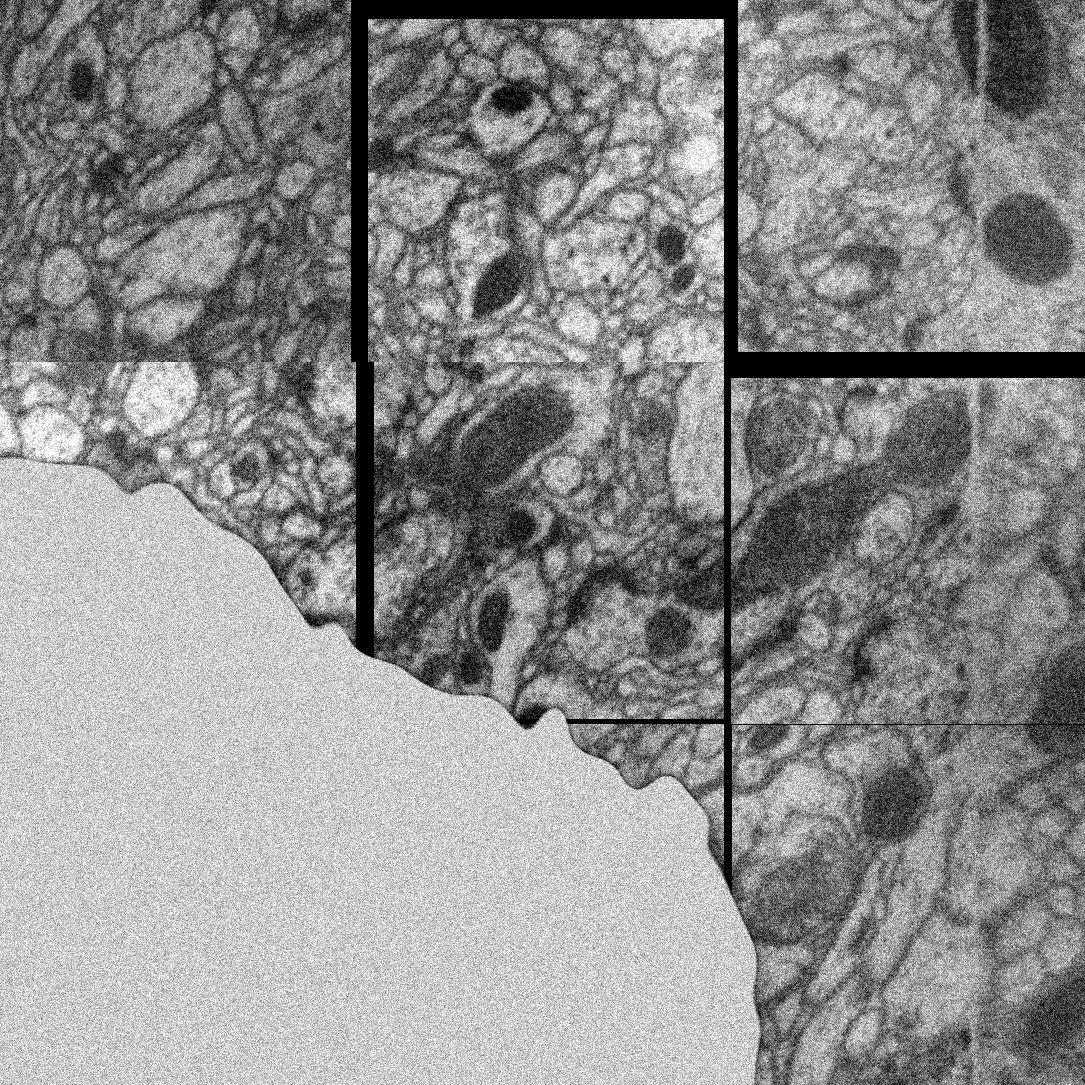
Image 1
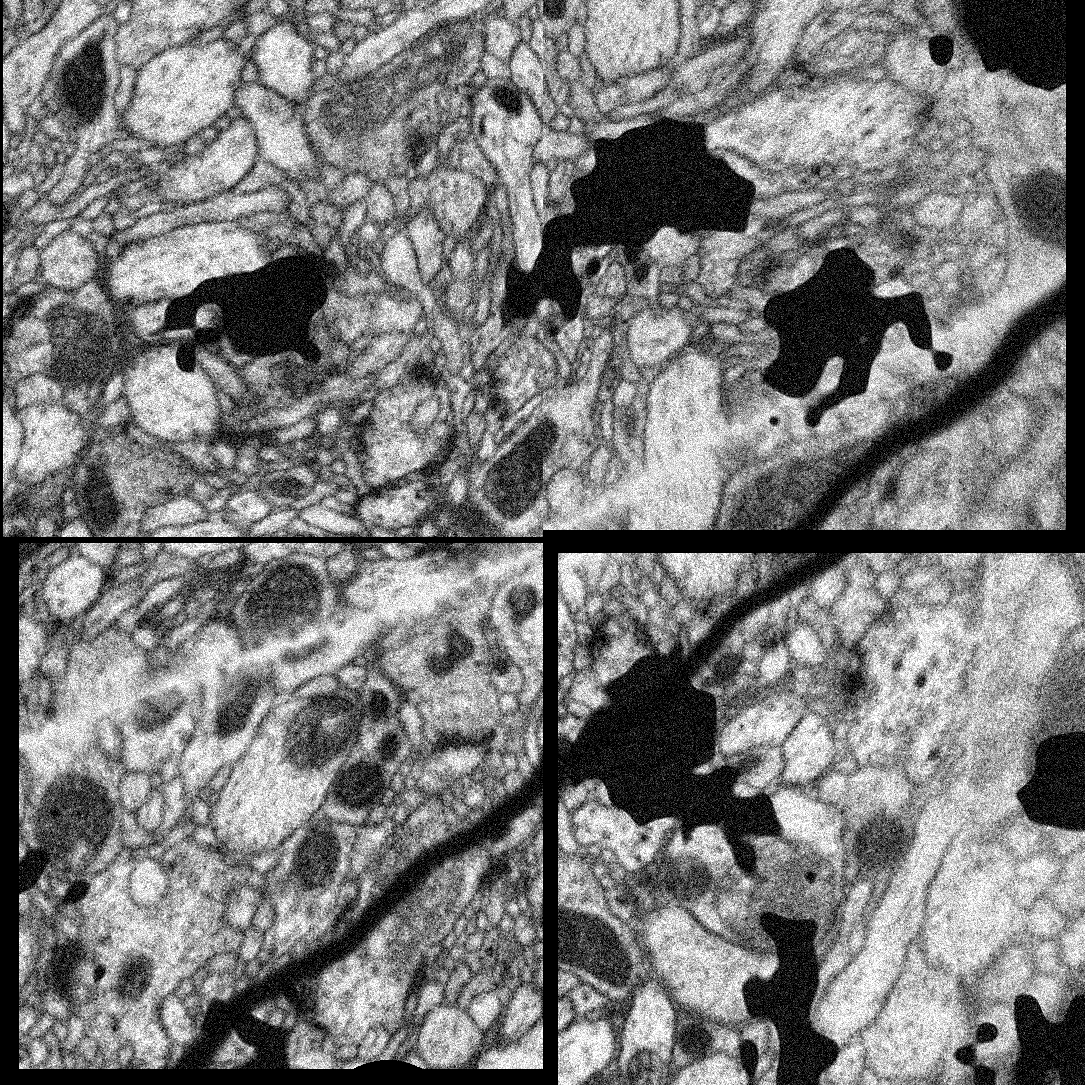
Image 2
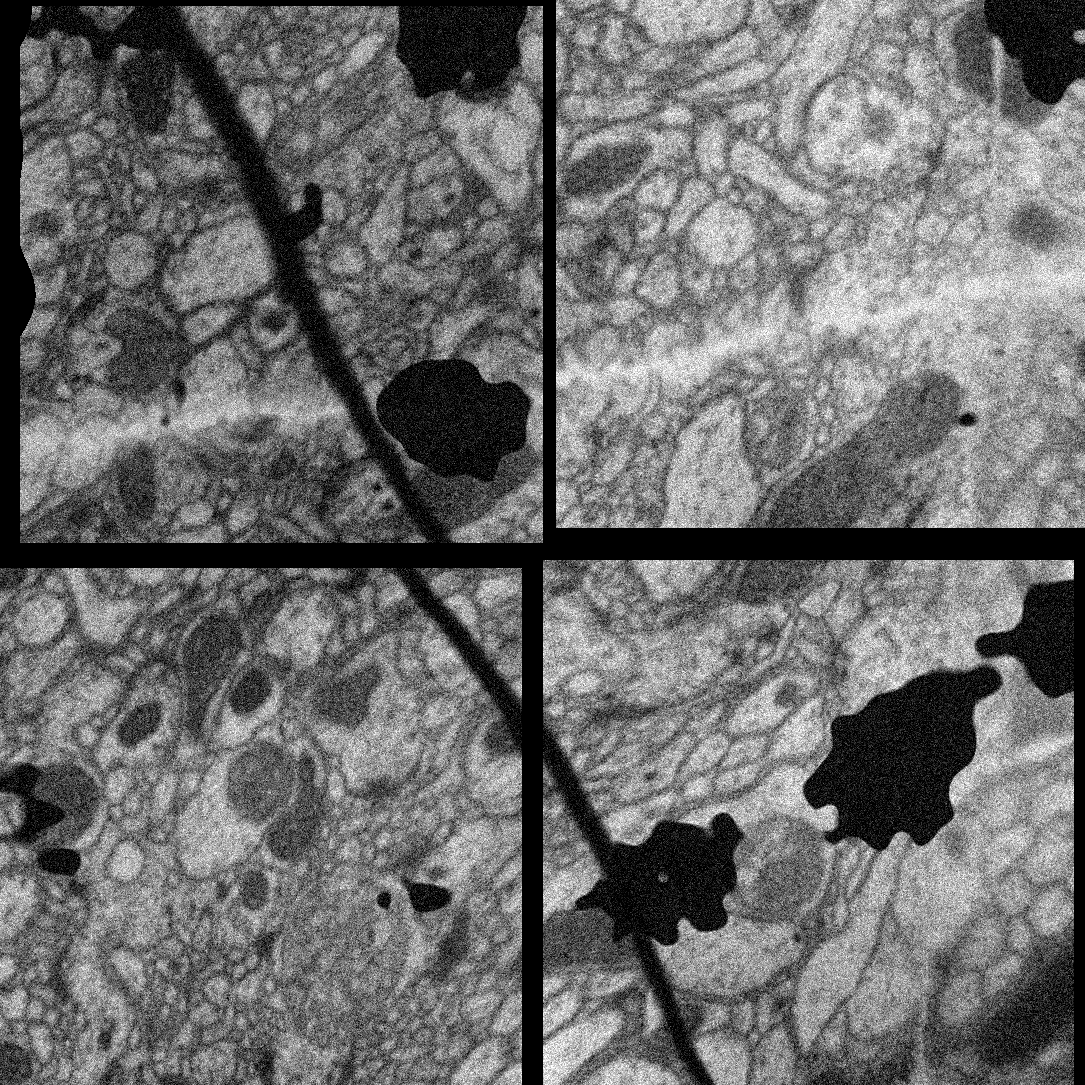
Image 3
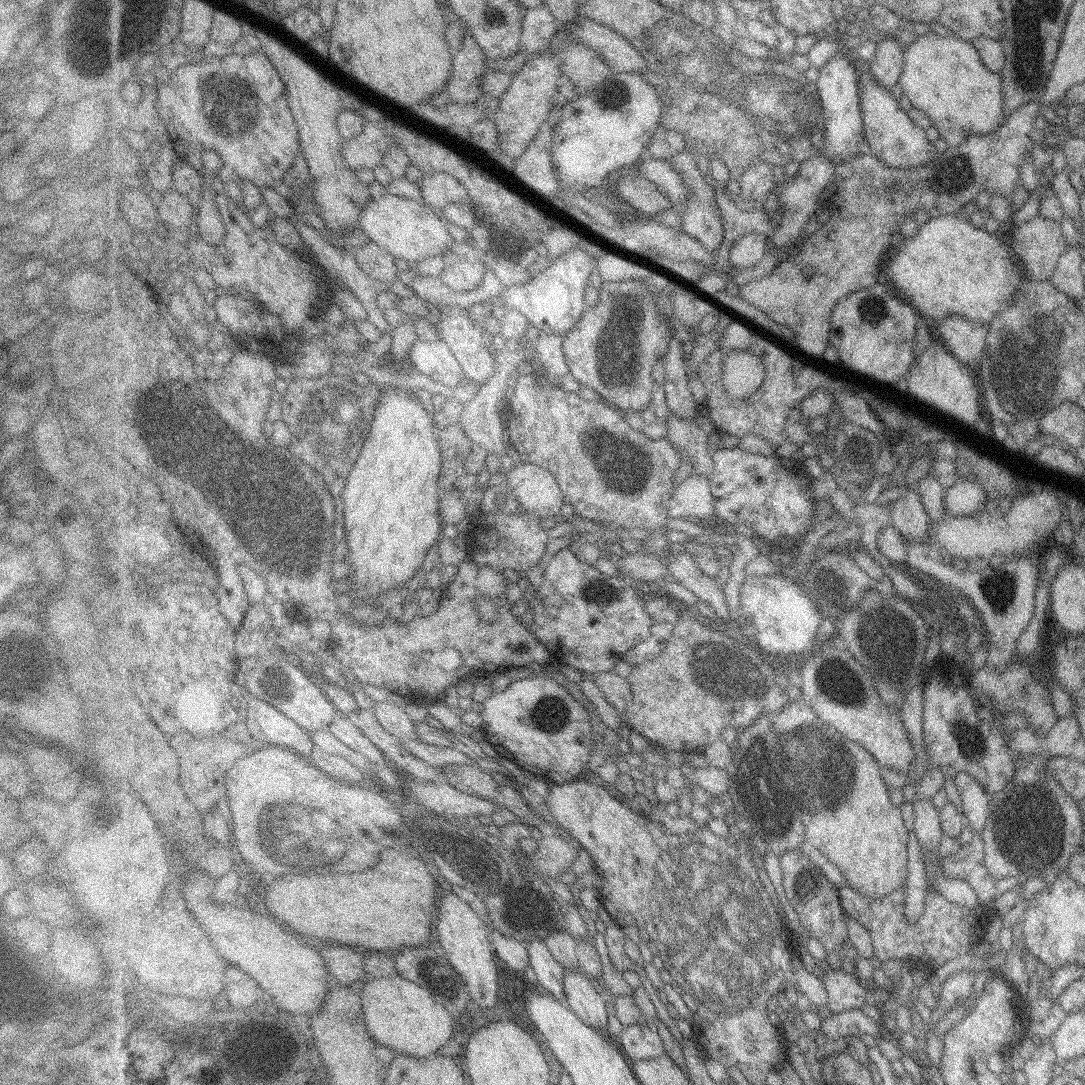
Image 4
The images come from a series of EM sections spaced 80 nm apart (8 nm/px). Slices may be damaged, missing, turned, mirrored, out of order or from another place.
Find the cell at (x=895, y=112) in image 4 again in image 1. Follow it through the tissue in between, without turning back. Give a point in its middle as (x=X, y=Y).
(x=201, y=154)

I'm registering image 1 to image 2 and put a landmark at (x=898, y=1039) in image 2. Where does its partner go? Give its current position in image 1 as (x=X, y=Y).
(x=920, y=992)

